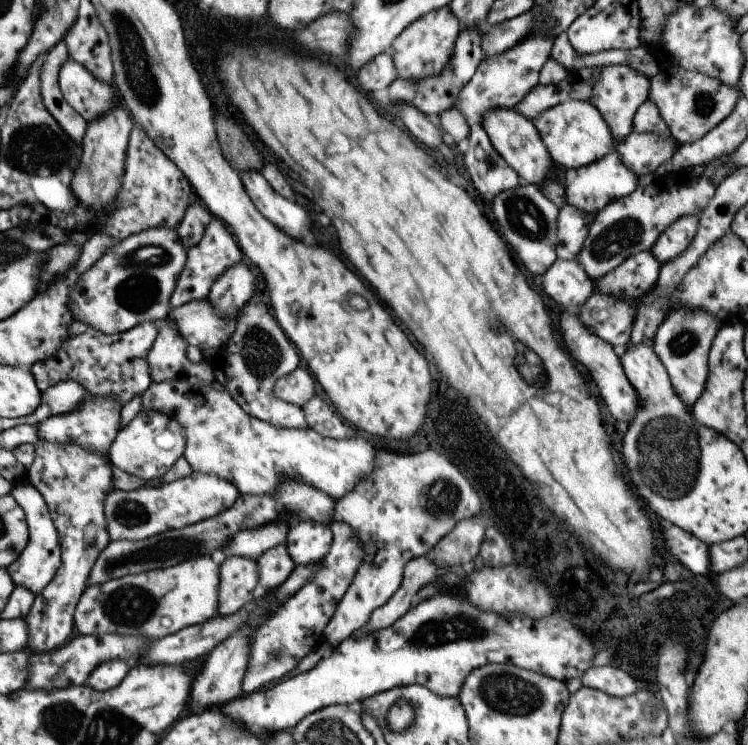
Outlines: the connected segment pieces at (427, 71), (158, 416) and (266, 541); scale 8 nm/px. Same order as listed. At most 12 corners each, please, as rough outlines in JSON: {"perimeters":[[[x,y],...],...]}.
{"perimeters":[[[448,6],[423,14],[390,44],[398,78],[437,76],[461,24]],[[140,410],[117,432],[106,457],[148,482],[184,446],[181,426]],[[280,519],[257,530],[241,530],[225,542],[225,557],[255,561],[284,544]]]}

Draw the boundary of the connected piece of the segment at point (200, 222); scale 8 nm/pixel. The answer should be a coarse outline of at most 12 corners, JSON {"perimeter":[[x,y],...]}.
{"perimeter":[[191,202],[175,227],[187,249],[201,240],[210,212]]}

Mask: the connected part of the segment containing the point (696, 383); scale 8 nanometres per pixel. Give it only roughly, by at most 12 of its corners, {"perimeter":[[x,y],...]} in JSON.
{"perimeter":[[670,308],[651,347],[689,408],[705,386],[715,316]]}

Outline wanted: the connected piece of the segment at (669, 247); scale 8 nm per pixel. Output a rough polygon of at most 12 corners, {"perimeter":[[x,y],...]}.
{"perimeter":[[681,216],[649,250],[659,264],[677,258],[693,240],[698,218]]}

